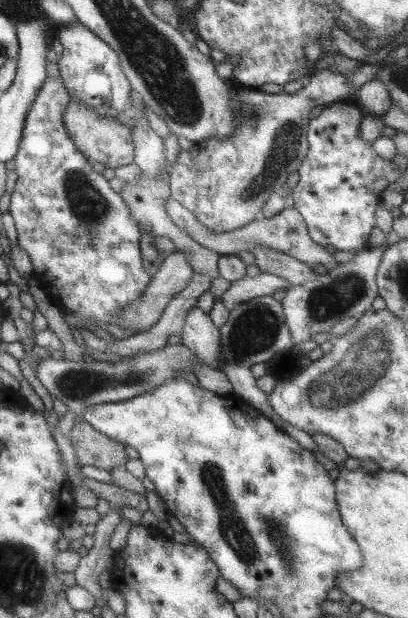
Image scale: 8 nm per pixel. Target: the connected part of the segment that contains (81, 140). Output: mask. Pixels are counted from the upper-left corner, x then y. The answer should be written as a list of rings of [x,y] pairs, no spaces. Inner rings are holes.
[[[69,99],[65,109],[63,109],[63,126],[65,126],[69,138],[75,144],[75,148],[87,158],[87,162],[91,164],[99,162],[105,168],[112,169],[133,163],[134,146],[130,129],[126,128],[117,119],[103,117],[87,105],[83,105],[81,101]]]

